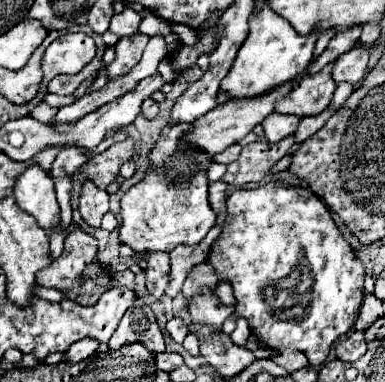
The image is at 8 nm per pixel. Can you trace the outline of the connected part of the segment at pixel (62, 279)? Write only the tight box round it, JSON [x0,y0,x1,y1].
[37,229,109,305]

